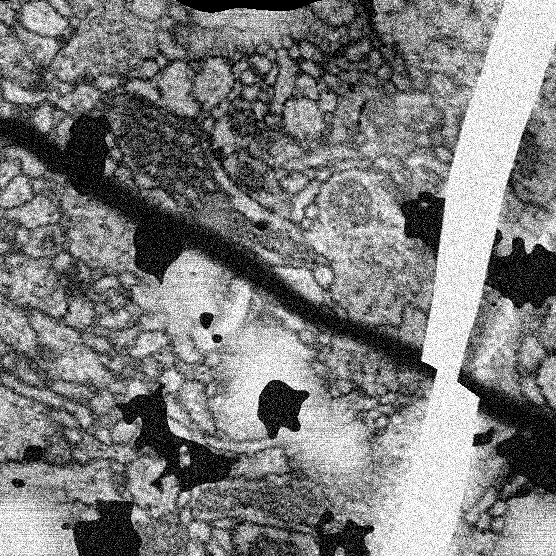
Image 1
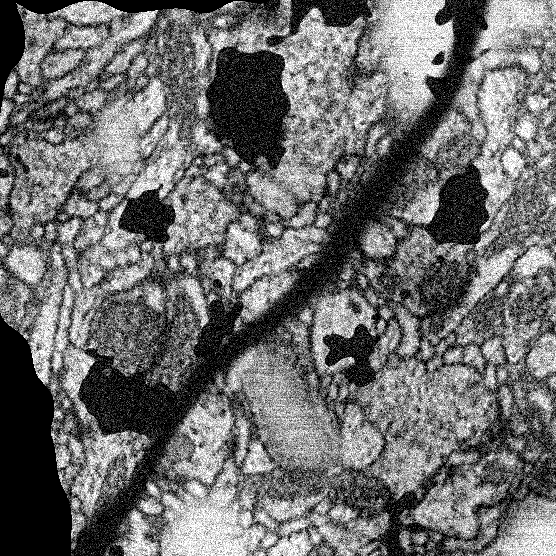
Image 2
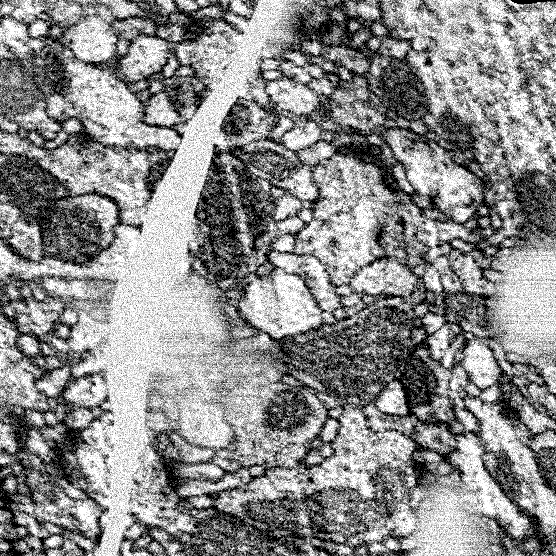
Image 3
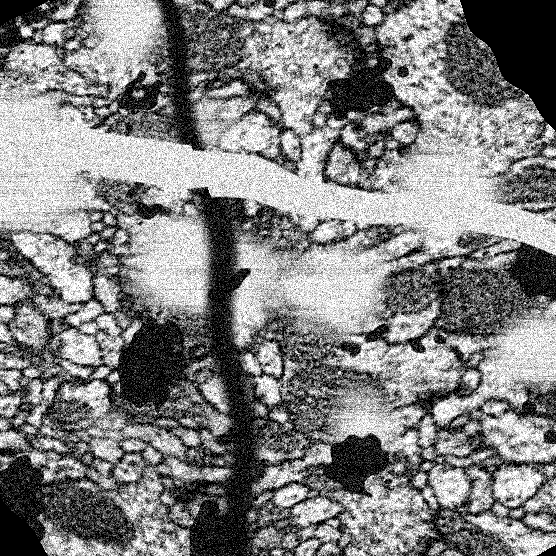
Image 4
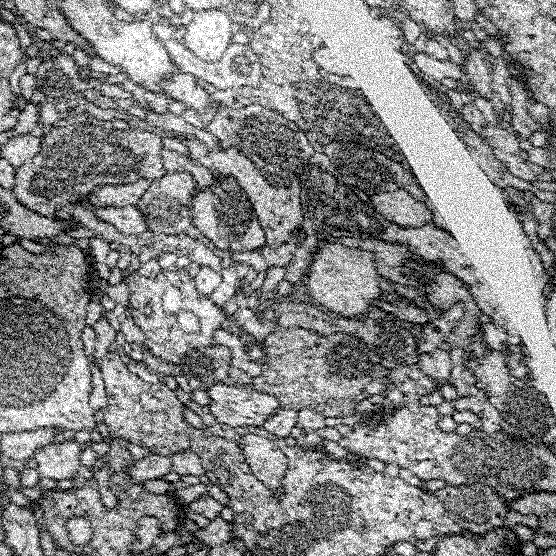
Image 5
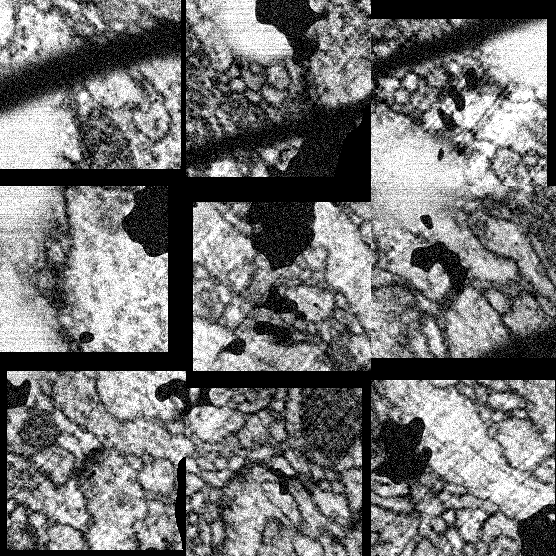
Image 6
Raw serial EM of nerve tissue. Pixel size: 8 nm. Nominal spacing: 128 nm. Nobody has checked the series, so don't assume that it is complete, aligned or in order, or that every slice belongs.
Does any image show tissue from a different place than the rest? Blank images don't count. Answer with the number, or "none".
none

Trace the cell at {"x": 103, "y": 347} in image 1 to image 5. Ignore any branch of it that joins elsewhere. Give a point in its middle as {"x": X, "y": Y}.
{"x": 105, "y": 335}

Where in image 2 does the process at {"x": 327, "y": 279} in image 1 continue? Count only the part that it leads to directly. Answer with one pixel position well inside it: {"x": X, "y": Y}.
{"x": 410, "y": 335}

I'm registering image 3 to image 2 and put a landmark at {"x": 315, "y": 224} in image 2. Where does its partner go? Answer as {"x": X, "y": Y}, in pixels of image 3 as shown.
{"x": 92, "y": 375}

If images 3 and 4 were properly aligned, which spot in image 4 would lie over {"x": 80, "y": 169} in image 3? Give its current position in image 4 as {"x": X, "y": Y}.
{"x": 442, "y": 354}

